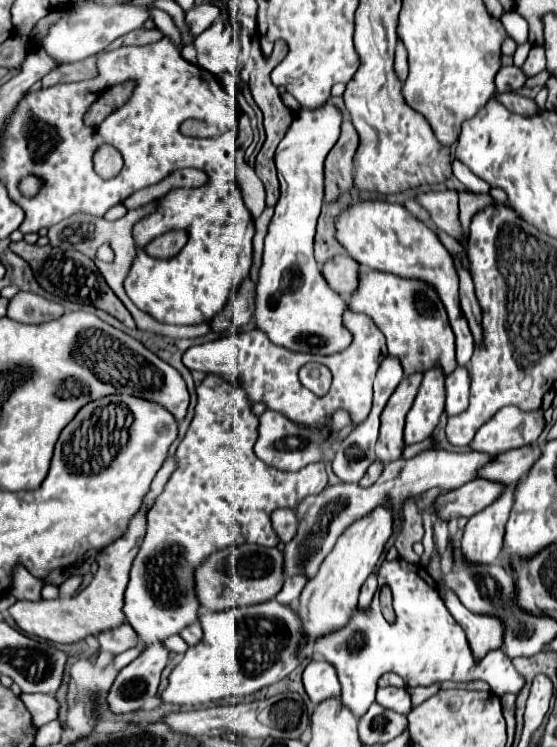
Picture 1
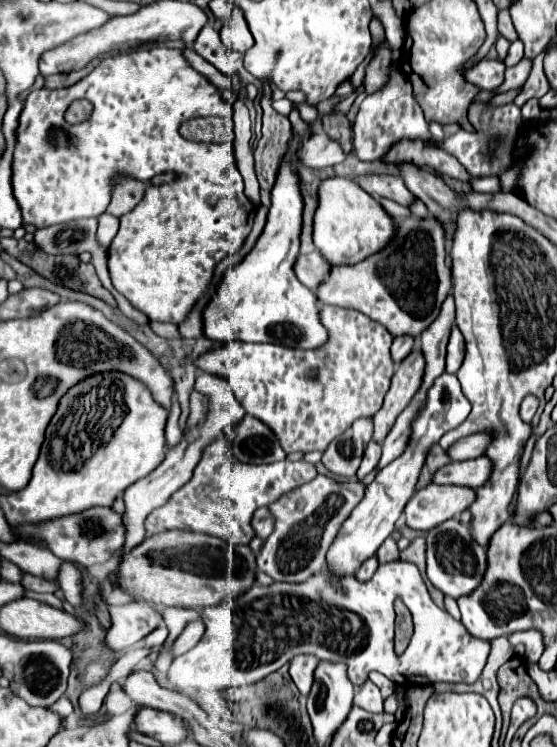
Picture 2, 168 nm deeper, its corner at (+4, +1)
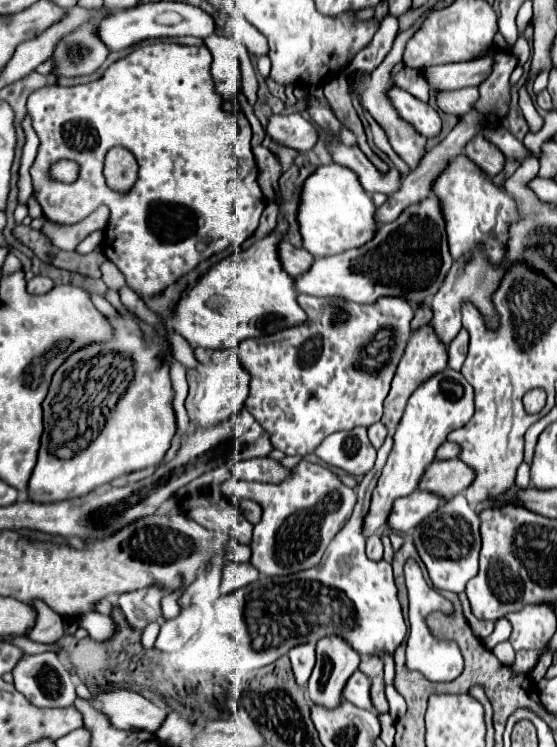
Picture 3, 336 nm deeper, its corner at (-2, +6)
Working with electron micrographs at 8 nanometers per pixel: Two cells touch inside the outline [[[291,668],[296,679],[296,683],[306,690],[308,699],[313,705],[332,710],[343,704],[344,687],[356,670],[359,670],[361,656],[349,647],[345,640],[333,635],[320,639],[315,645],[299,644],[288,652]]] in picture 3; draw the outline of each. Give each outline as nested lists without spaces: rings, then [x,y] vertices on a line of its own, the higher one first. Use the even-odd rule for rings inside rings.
[[[336,635],[320,639],[315,644],[315,652],[316,663],[306,689],[308,699],[313,705],[319,705],[327,708],[327,710],[338,708],[345,700],[343,691],[346,683],[348,683],[352,674],[359,670],[361,656],[353,648],[349,647],[345,640]]]
[[[311,643],[299,644],[292,648],[287,656],[289,656],[296,683],[306,690],[316,663],[315,645]]]

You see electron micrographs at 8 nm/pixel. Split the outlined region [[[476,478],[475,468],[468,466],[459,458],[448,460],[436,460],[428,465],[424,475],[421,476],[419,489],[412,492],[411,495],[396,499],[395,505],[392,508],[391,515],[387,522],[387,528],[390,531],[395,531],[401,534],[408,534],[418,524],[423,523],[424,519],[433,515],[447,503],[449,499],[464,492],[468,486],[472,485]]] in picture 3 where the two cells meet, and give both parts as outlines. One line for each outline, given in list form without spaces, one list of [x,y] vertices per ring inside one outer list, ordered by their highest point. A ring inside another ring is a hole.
[[[459,458],[434,459],[421,476],[419,489],[451,499],[471,486],[475,478],[475,468],[468,466]]]
[[[417,489],[411,495],[396,499],[387,528],[406,535],[428,516],[439,511],[448,500],[445,496]]]

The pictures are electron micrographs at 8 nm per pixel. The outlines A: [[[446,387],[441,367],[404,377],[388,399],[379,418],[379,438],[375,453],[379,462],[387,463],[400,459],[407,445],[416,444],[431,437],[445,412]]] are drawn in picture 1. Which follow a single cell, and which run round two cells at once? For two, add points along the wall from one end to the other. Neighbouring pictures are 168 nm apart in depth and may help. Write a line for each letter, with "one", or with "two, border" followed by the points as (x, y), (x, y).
A: two, border (423, 375), (413, 402), (405, 415), (405, 422), (402, 427), (402, 438), (406, 445)

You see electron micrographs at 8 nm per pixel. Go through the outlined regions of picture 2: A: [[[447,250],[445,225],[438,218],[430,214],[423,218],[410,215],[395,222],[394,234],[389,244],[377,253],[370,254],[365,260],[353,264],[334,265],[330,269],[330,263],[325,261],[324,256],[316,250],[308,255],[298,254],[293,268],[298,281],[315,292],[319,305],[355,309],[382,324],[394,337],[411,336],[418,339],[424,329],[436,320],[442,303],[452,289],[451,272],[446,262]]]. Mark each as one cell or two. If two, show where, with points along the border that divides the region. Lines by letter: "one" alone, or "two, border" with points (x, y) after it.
A: two, border (330, 269), (323, 280), (315, 291)

